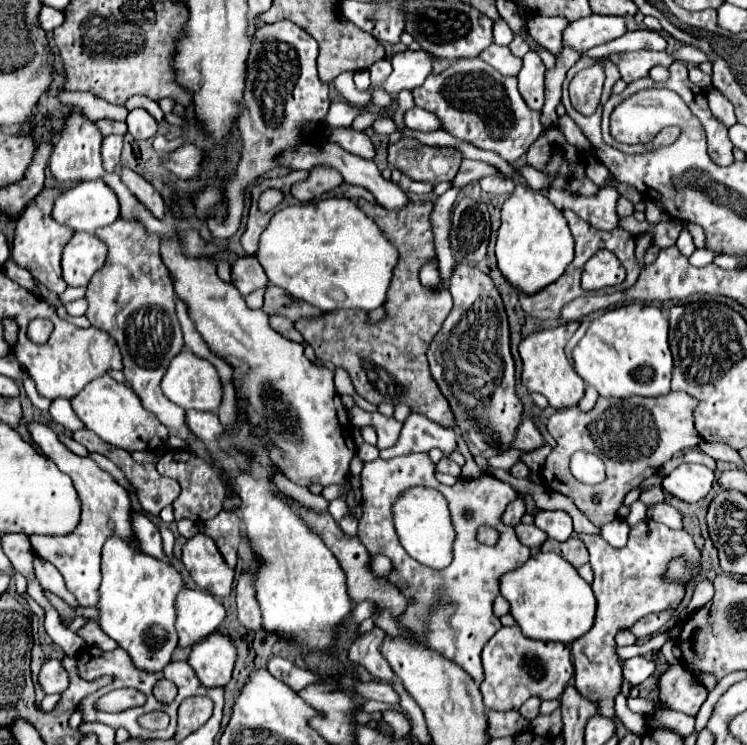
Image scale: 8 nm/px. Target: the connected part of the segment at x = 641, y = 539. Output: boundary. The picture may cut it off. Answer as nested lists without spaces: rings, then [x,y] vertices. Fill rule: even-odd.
[[[642,520],[636,526],[632,526],[630,540],[628,540],[628,544],[624,548],[610,546],[600,534],[578,534],[578,538],[586,544],[586,548],[590,552],[590,566],[594,570],[592,590],[594,590],[594,596],[596,596],[596,602],[598,602],[598,610],[596,610],[594,626],[584,636],[576,638],[570,644],[572,658],[574,658],[574,668],[576,668],[576,676],[574,678],[576,678],[578,692],[584,694],[588,700],[598,702],[602,716],[614,718],[614,696],[620,692],[620,684],[622,684],[622,668],[618,664],[616,642],[614,642],[616,634],[620,630],[630,630],[646,614],[660,612],[660,610],[666,610],[666,608],[676,608],[682,602],[682,598],[684,598],[684,588],[678,582],[662,580],[666,564],[674,556],[686,556],[690,562],[698,562],[700,560],[700,550],[694,546],[692,536],[686,534],[684,530],[666,528],[664,524],[658,524],[654,520]]]

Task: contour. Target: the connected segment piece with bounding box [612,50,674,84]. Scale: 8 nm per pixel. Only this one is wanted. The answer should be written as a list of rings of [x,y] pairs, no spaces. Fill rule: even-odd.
[[[636,50],[636,52],[622,52],[612,56],[614,64],[620,68],[622,80],[628,84],[632,80],[638,80],[648,74],[648,70],[656,64],[662,64],[668,68],[674,58],[666,52],[652,52],[652,50]]]

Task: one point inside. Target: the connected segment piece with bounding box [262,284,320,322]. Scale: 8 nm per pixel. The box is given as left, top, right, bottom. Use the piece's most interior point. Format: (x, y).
(276, 301)

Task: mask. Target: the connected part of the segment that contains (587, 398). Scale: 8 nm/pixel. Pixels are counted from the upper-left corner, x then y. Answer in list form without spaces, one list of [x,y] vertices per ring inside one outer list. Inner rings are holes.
[[[588,386],[588,388],[586,388],[584,398],[578,402],[578,408],[580,408],[580,410],[590,410],[590,408],[596,404],[598,396],[600,396],[600,394],[598,394],[598,392],[596,392],[592,386]]]

